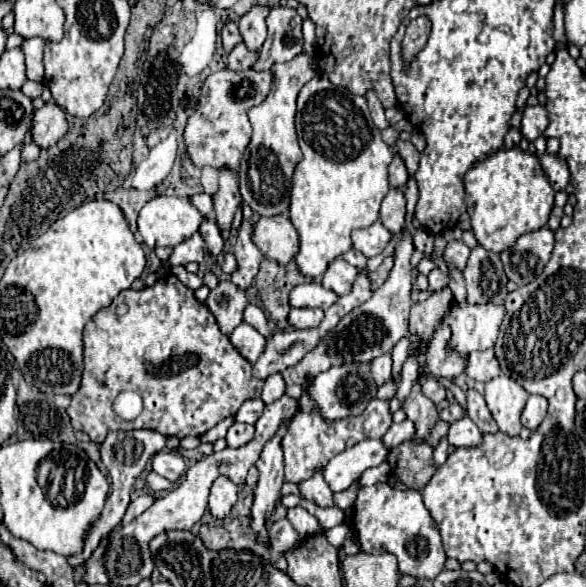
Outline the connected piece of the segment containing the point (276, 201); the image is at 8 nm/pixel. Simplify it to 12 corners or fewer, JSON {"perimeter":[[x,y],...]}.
{"perimeter":[[311,54],[273,66],[249,110],[241,196],[259,216],[289,212],[303,154],[295,100],[317,74]]}

